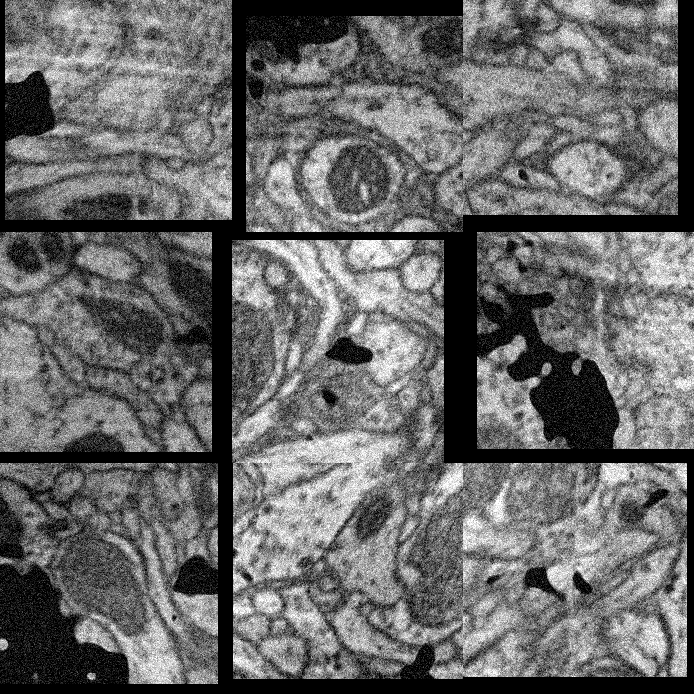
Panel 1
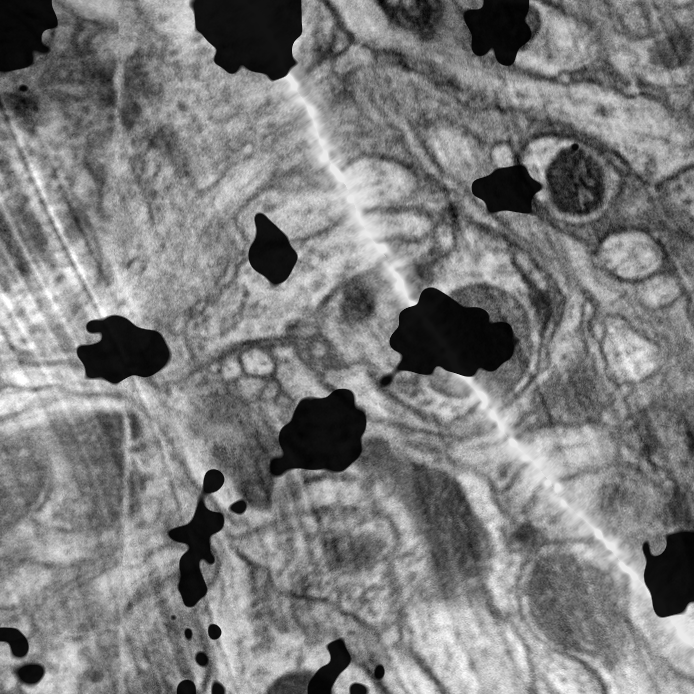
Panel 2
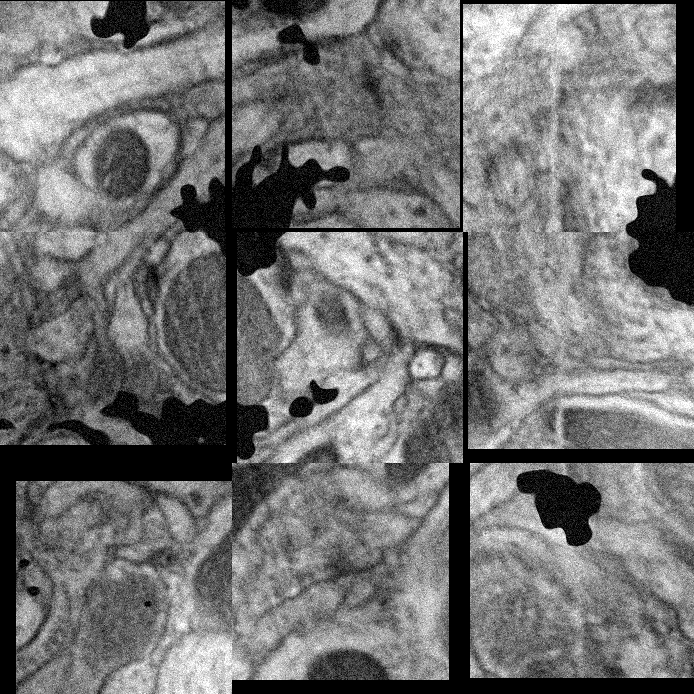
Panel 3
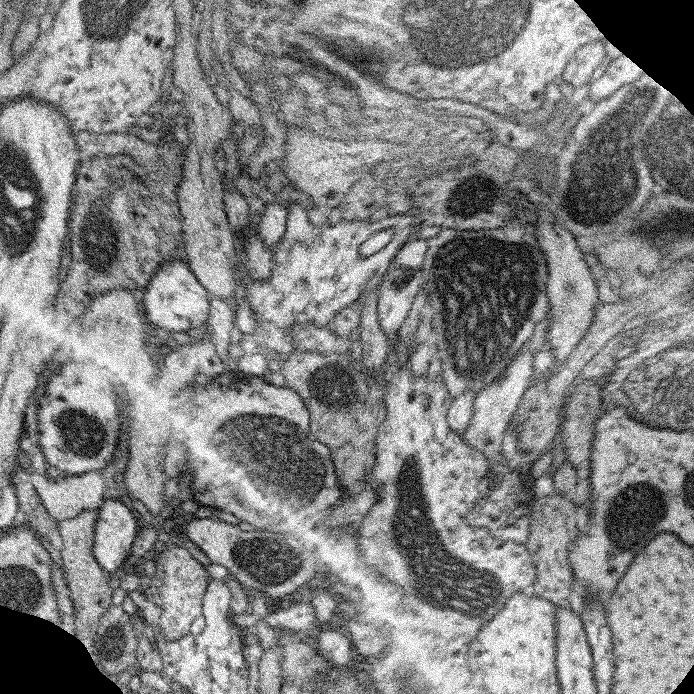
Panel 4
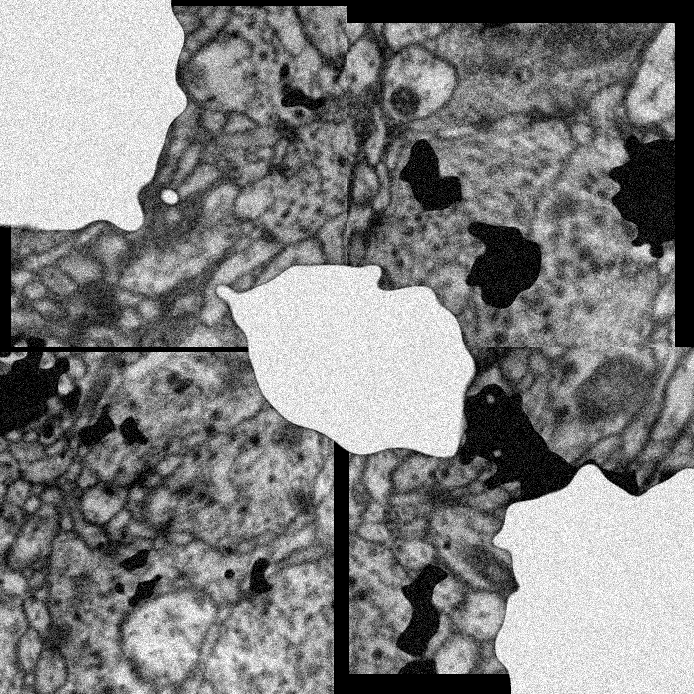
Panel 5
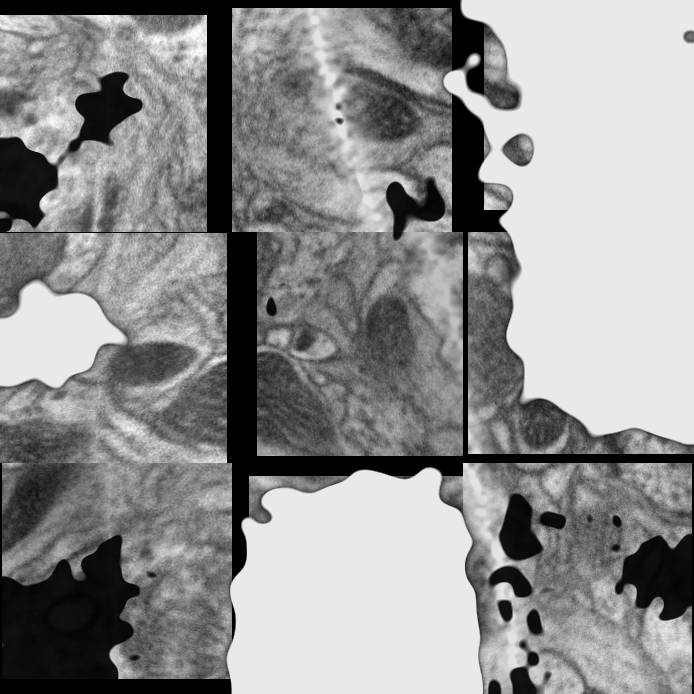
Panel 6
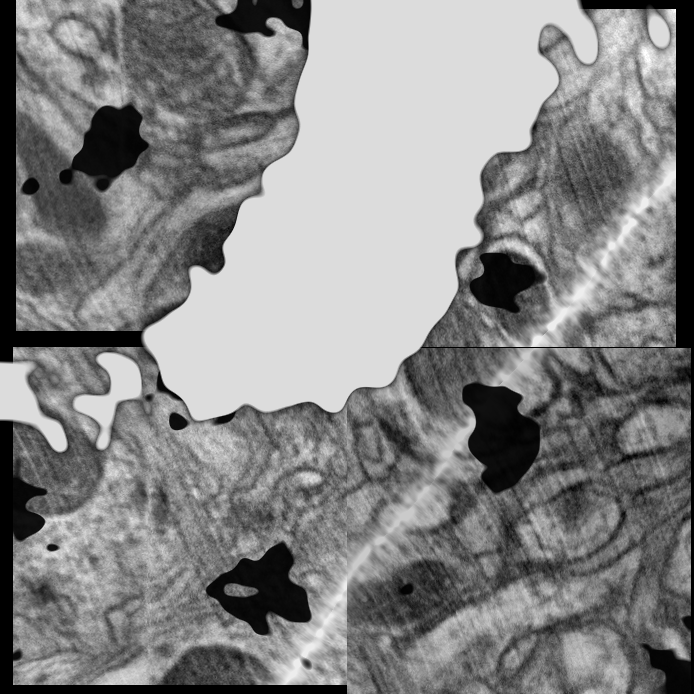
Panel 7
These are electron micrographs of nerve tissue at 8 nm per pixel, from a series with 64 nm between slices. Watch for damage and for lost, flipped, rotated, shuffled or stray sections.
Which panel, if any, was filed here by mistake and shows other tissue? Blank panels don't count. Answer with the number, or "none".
5

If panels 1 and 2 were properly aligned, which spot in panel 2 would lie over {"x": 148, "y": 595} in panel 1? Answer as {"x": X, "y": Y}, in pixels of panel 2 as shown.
{"x": 631, "y": 620}

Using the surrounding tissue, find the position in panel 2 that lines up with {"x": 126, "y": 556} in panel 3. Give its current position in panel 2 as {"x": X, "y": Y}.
{"x": 571, "y": 538}

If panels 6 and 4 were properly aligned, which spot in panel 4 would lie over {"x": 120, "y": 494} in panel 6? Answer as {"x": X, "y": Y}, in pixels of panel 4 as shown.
{"x": 635, "y": 288}

